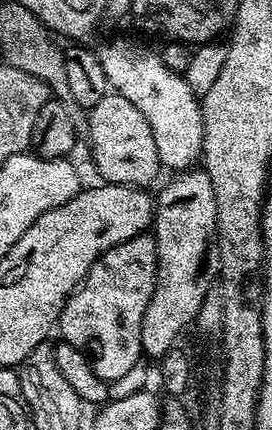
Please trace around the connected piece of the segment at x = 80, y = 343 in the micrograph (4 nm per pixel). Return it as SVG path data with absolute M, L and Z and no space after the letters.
M150 234L138 235L108 249L90 268L86 279L62 308L57 327L62 328L61 339L73 347L85 350L93 363L94 373L104 381L118 381L143 359L142 323L150 305L152 290L158 273L158 246Z

